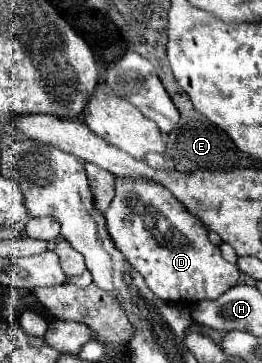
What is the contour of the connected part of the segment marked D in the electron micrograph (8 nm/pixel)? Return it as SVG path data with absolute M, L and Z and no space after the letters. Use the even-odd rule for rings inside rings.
M115 178L115 198L105 212L105 222L115 248L161 300L213 300L239 280L237 266L223 260L219 248L209 242L205 226L157 182L147 178Z

